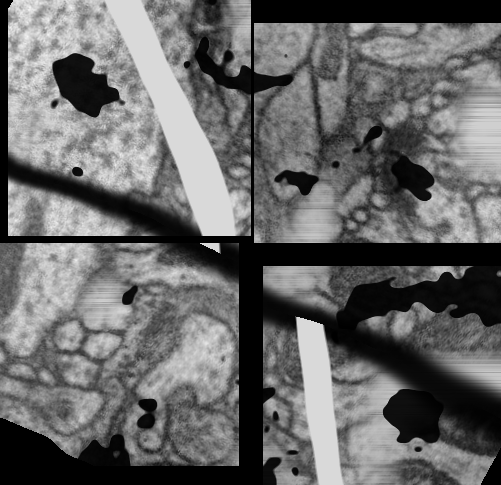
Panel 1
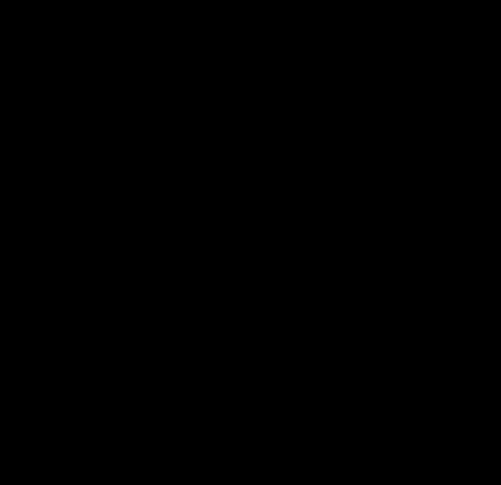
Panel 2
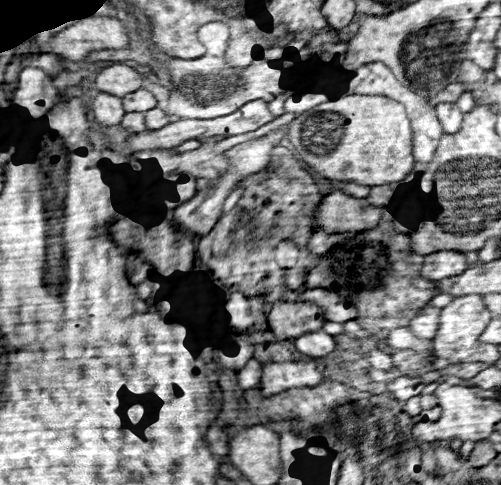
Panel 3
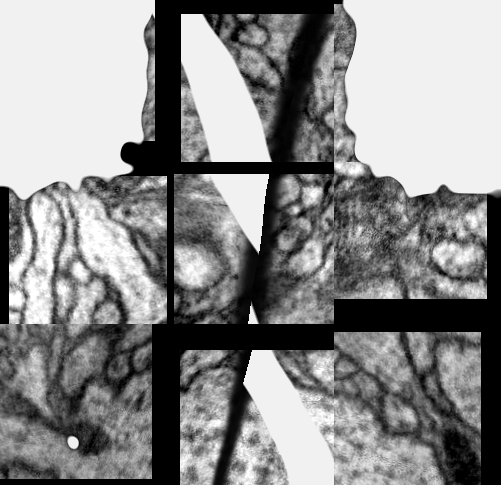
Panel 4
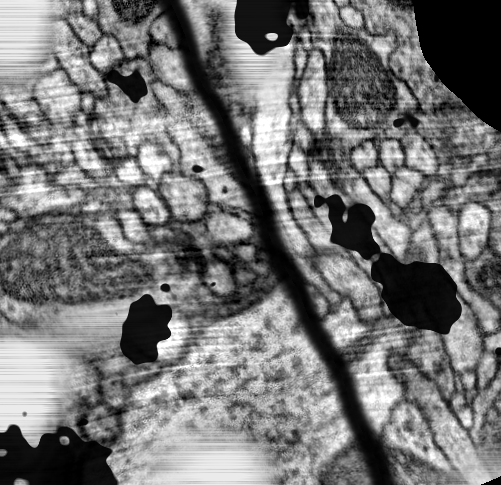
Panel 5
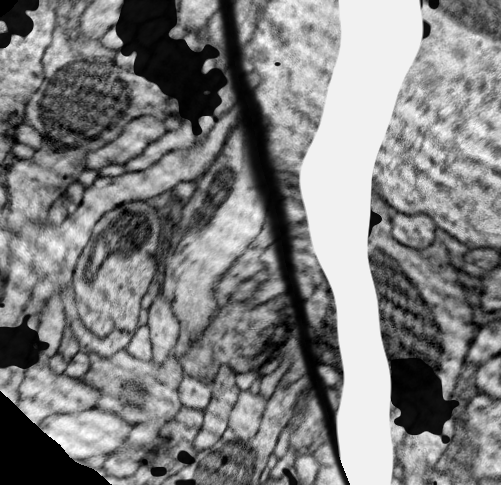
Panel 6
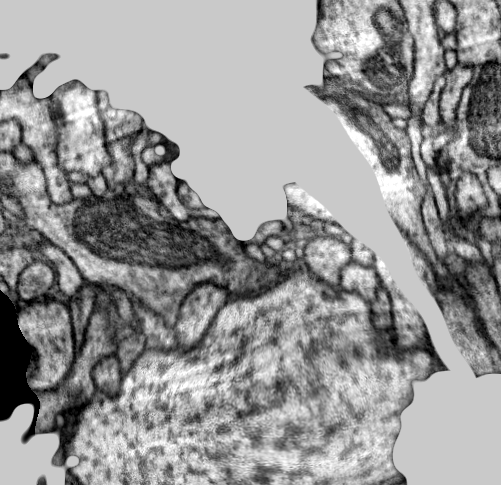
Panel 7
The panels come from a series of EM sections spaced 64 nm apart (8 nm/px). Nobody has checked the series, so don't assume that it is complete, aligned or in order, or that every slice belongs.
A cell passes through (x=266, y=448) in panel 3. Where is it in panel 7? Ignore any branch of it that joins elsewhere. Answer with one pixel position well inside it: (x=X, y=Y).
(x=195, y=316)

